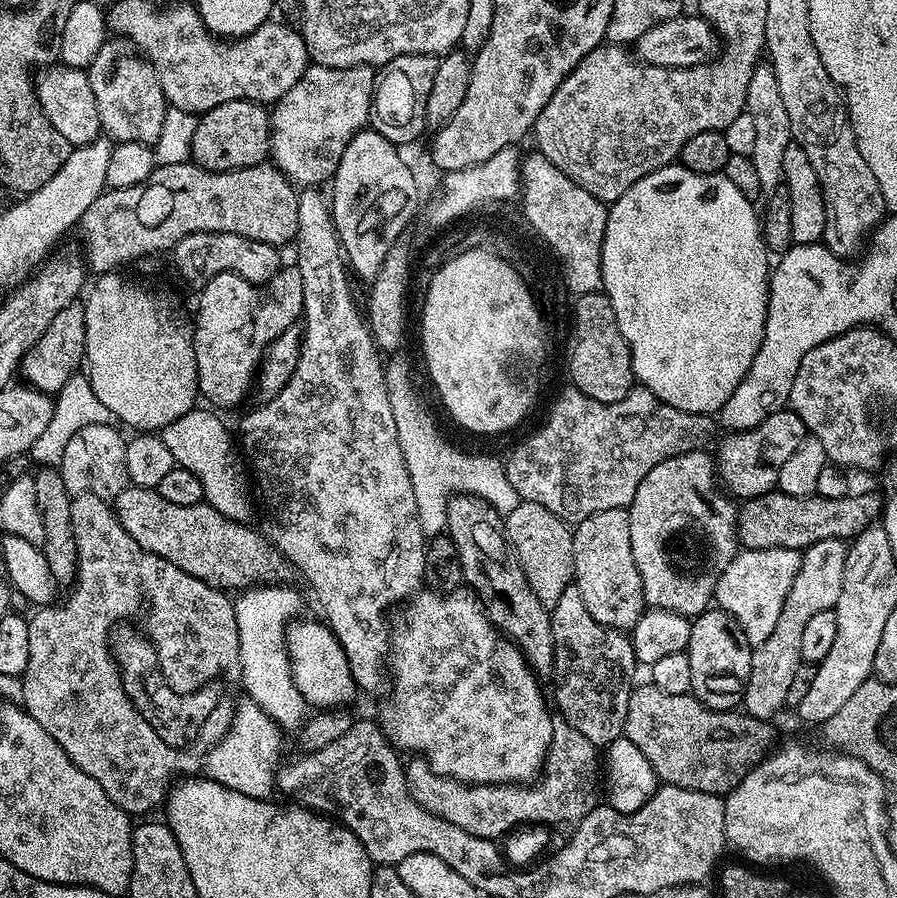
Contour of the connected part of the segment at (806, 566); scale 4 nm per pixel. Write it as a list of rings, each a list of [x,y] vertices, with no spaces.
[[[834,538],[814,542],[814,546],[803,549],[800,569],[794,578],[794,586],[790,586],[790,594],[782,606],[778,626],[774,626],[774,634],[770,634],[766,642],[755,645],[752,653],[752,669],[748,684],[744,687],[742,701],[747,715],[753,716],[756,720],[768,722],[773,719],[771,716],[779,708],[785,707],[786,694],[790,694],[790,682],[794,682],[794,674],[802,663],[800,650],[806,622],[810,622],[814,614],[831,612],[835,609],[838,594],[842,594],[842,574],[847,556],[848,544]]]

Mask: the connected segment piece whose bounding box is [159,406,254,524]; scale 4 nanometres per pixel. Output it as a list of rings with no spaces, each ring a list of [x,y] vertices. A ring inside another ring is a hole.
[[[197,406],[182,414],[182,418],[167,424],[159,435],[162,442],[166,442],[170,454],[174,454],[177,465],[190,470],[194,478],[202,482],[207,504],[234,522],[248,524],[252,512],[254,516],[254,496],[250,491],[250,476],[245,461],[234,443],[233,433],[232,436],[228,433],[227,426],[215,416],[215,411],[203,407]]]

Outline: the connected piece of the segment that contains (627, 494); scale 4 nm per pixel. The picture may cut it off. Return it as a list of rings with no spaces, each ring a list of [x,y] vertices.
[[[571,386],[565,388],[565,392],[553,402],[552,409],[549,410],[548,417],[544,420],[544,425],[533,436],[526,437],[509,454],[508,460],[503,461],[506,478],[510,478],[510,486],[514,486],[514,490],[518,490],[521,500],[538,502],[538,506],[546,506],[546,510],[550,510],[550,514],[554,514],[559,520],[565,522],[579,522],[590,518],[590,514],[599,514],[601,510],[628,509],[634,502],[634,493],[638,490],[638,482],[642,482],[642,478],[646,478],[646,474],[650,474],[650,470],[654,470],[654,466],[658,466],[658,462],[666,462],[666,458],[674,458],[678,454],[703,449],[705,447],[704,443],[715,434],[716,428],[718,429],[717,421],[711,415],[702,412],[678,410],[674,406],[659,400],[649,388],[643,386],[632,387],[630,394],[626,394],[626,398],[622,398],[622,402],[610,402],[609,404],[606,402],[594,402],[594,398],[586,398],[586,394],[582,394],[577,388]]]

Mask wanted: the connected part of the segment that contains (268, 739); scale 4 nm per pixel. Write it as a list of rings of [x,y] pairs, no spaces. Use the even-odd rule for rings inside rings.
[[[245,699],[237,703],[228,733],[202,761],[207,779],[218,782],[227,791],[229,788],[236,796],[244,796],[248,800],[268,800],[274,792],[274,777],[281,763],[280,736],[282,729],[255,702]]]

